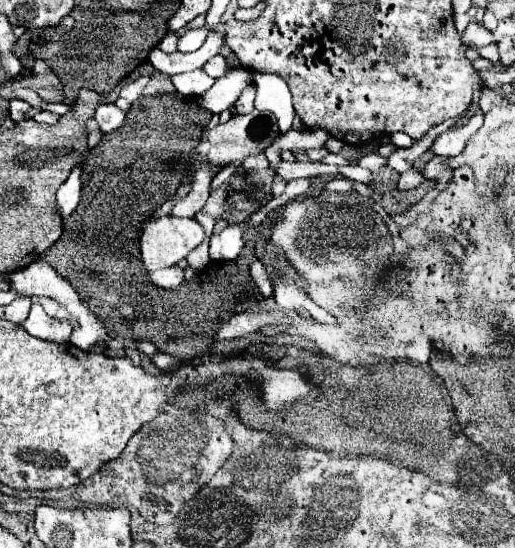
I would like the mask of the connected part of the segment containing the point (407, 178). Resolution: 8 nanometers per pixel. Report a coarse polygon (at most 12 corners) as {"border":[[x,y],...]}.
{"border":[[411,167],[403,172],[397,189],[409,191],[421,185],[421,172]]}

